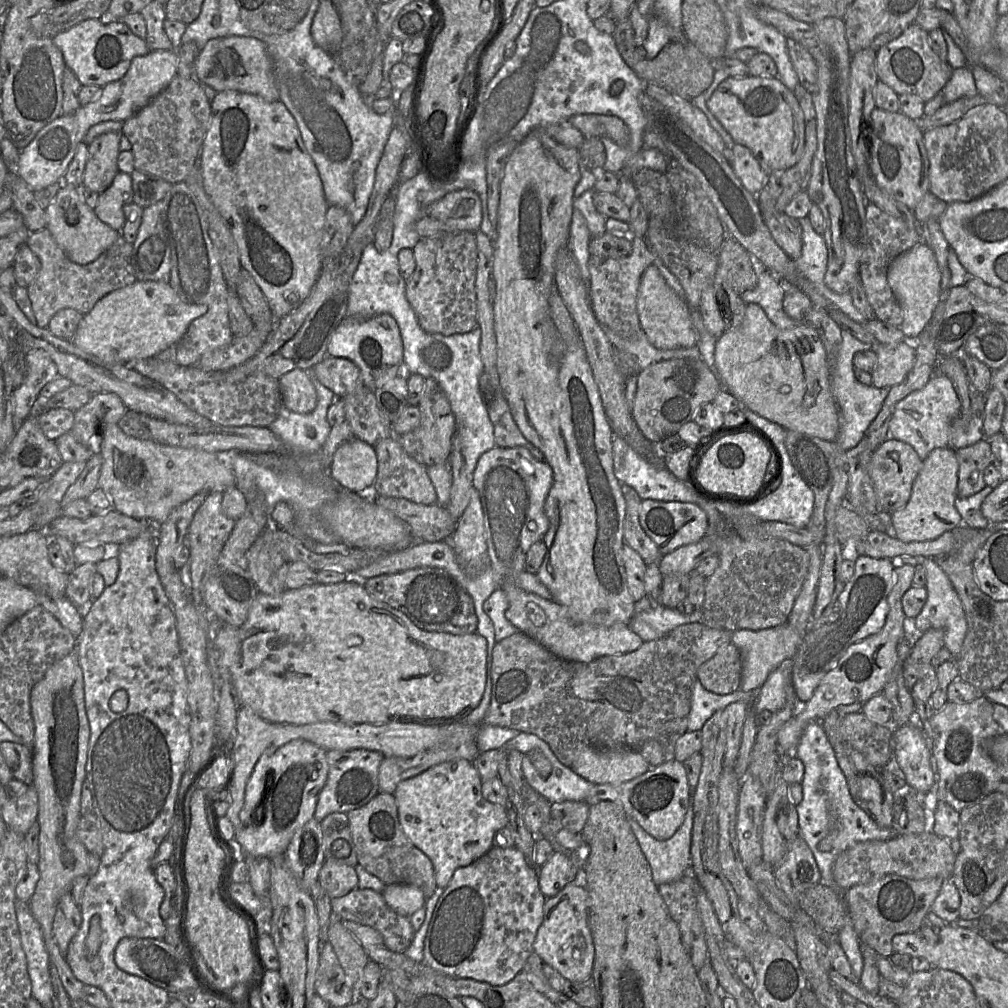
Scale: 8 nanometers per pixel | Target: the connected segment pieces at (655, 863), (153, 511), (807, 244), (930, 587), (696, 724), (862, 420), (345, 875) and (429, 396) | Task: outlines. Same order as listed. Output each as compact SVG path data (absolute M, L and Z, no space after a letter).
M693 804L687 810L685 818L675 834L667 840L658 840L647 833L634 819L629 818L629 824L645 855L652 872L653 881L657 886L680 880L686 874L692 874L691 838L694 824Z
M89 400L78 409L73 419L70 430L74 438L85 445L92 453L100 452L102 466L98 479L98 487L110 498L111 508L128 517L148 520L161 524L173 509L186 502L194 495L202 491L224 492L236 485L236 477L233 470L225 462L224 455L207 452L195 448L182 448L161 444L152 440L141 440L126 435L117 425L105 424L101 429L104 414L108 412L108 406L103 400Z
M807 217L798 219L802 230L801 255L794 263L815 287L825 286L824 276L827 268L827 248L822 235L814 231Z
M917 557L918 561L926 571L927 600L914 624L919 632L926 632L929 629L942 629L944 632L944 647L946 647L952 659L955 659L960 651L967 632L967 622L962 603L954 590L954 587L946 573L937 564L934 557Z
M698 678L692 687L691 709L688 717L688 731L701 730L704 724L717 711L734 702L749 703L755 701L757 691L743 691L738 689L729 694L716 694L703 687Z
M841 329L841 343L836 362L831 369L831 391L840 413L840 429L837 445L844 451L855 447L864 437L866 429L879 413L889 389L861 384L854 376L853 357L855 353L870 349L870 346Z
M325 861L318 882L331 899L347 895L358 888L358 876L353 867Z
M433 378L425 379L422 397L417 406L421 413L420 424L414 430L397 436L401 446L409 456L427 467L449 462L456 419L446 393Z

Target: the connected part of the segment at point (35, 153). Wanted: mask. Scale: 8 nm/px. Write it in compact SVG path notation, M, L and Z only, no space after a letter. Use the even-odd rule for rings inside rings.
M151 50L146 55L134 57L126 74L121 79L103 86L96 100L81 105L71 114L60 115L37 133L20 151L17 175L33 191L62 183L78 144L84 140L91 126L108 120L125 122L170 84L177 75L177 69L178 54L175 50Z

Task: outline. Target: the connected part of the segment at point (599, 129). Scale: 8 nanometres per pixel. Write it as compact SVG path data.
M578 114L570 117L568 121L585 137L608 137L621 147L629 143L629 129L617 116Z

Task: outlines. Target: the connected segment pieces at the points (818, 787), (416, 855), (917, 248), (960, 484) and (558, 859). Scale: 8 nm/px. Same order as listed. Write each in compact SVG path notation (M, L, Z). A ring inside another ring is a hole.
M812 721L804 730L795 756L802 760L805 773L802 780L803 799L796 806L799 816L800 837L809 846L821 873L822 881L837 889L845 899L845 891L839 889L832 875L838 855L847 848L868 840L888 840L897 836L892 828L880 827L854 801L841 770L835 752L819 721Z
M378 793L364 806L346 813L358 864L385 885L407 884L418 887L429 899L437 889L430 859L406 837L398 820L393 794Z
M920 241L890 262L886 279L902 311L900 330L907 339L917 339L930 322L940 301L941 273L934 253Z
M988 439L956 450L958 461L957 495L960 498L970 497L986 487L983 473L993 461Z
M554 851L550 859L538 869L539 888L546 898L556 896L567 884L581 880L581 870L569 854L563 851Z

